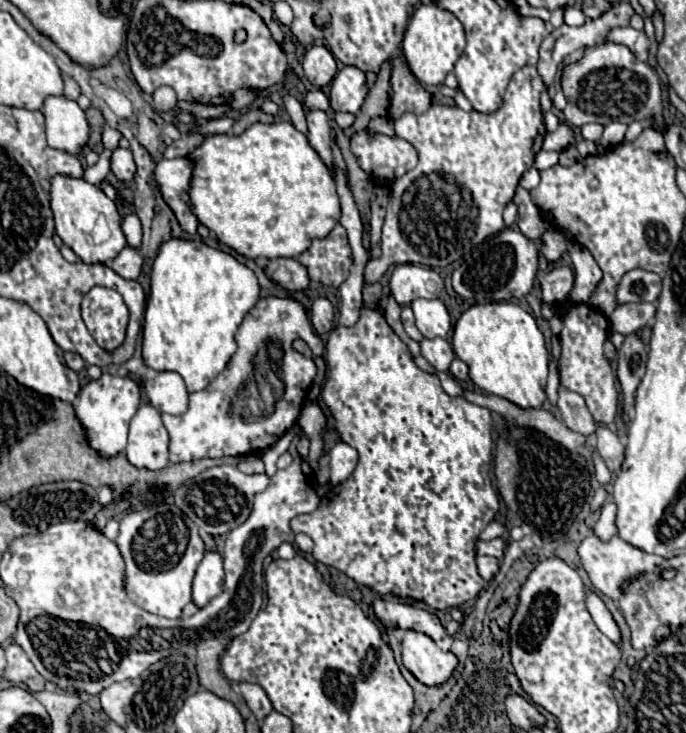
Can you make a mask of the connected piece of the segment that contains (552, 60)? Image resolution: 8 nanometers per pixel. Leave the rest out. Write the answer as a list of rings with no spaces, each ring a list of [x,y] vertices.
[[[618,2],[614,4],[606,14],[602,14],[598,20],[592,22],[590,26],[590,20],[580,26],[580,28],[572,28],[568,24],[562,24],[560,28],[556,28],[540,46],[540,62],[538,62],[538,72],[540,72],[540,78],[544,80],[544,84],[548,84],[548,88],[554,84],[554,78],[556,78],[556,72],[558,72],[558,66],[562,64],[564,56],[568,54],[574,54],[578,50],[584,50],[584,48],[590,48],[590,46],[598,46],[598,44],[604,44],[606,42],[606,36],[612,28],[618,28],[618,26],[628,26],[630,22],[630,16],[634,15],[634,9],[628,2]]]

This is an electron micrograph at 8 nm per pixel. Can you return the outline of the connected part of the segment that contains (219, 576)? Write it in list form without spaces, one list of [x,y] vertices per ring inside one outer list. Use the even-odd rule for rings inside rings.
[[[206,552],[200,562],[194,584],[192,584],[192,602],[198,608],[204,608],[214,596],[222,592],[224,586],[224,570],[222,570],[222,554]]]

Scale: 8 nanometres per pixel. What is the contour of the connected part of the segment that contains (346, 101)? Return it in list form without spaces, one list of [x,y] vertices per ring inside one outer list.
[[[344,66],[332,80],[330,86],[330,106],[336,112],[356,114],[368,94],[366,76],[356,66]]]

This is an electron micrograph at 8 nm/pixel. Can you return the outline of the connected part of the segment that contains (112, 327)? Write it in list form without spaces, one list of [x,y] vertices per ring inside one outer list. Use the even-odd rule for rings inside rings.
[[[92,288],[82,300],[82,318],[100,348],[112,352],[124,342],[128,308],[116,290]]]

